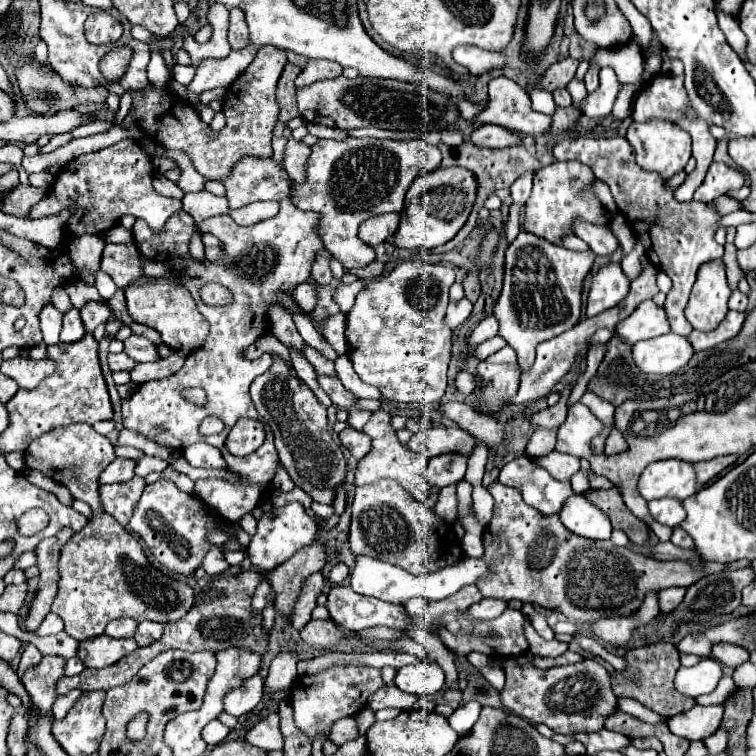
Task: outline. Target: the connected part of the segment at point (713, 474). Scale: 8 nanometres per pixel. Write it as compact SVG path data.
M717 456L717 458L707 460L707 462L697 462L695 464L695 472L697 472L699 488L703 488L713 478L717 478L723 470L727 470L735 462L737 462L737 456Z

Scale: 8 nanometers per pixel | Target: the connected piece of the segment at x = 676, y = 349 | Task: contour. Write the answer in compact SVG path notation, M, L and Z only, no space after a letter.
M665 334L633 346L633 360L645 374L675 374L695 354L685 336Z

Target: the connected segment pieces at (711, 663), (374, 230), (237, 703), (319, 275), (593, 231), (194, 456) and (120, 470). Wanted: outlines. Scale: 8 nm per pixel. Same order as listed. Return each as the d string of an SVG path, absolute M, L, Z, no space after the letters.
M707 658L691 668L679 668L675 688L681 694L697 698L699 694L711 694L721 676L723 676L723 664L713 658Z
M389 212L389 214L379 214L373 216L369 220L365 220L359 226L359 238L363 242L367 242L369 246L377 246L381 242L385 242L387 238L391 238L397 232L399 226L399 212Z
M255 674L251 678L247 678L243 682L243 686L231 690L225 696L225 712L233 714L233 716L247 714L261 702L261 696L263 696L263 678L259 674Z
M317 254L315 262L313 262L311 278L313 278L317 284L329 284L329 282L333 280L333 272L331 272L331 268L329 268L329 258Z
M577 222L575 234L581 240L585 240L589 244L589 248L597 256L611 256L617 250L617 246L619 246L619 242L613 236L613 232L609 228L603 228L603 226L593 226L593 224L587 224L587 222Z
M191 444L183 450L183 456L191 466L197 466L197 468L219 468L219 470L227 468L221 456L221 450L209 444Z
M115 458L99 476L101 484L117 484L117 482L127 482L135 476L135 460L123 460Z

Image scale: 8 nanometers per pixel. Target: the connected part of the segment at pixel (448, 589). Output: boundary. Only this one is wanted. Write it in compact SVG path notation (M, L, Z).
M357 556L355 558L355 568L351 572L351 588L357 594L367 594L367 596L375 596L379 600L387 600L393 604L405 604L409 598L413 596L423 596L425 600L445 600L451 594L459 592L463 586L471 586L477 584L483 578L489 578L489 564L481 558L471 558L465 556L461 562L453 564L453 566L445 566L441 570L429 572L413 576L405 570L401 570L399 566L391 566L389 562L377 560L377 558L369 558L369 556Z

